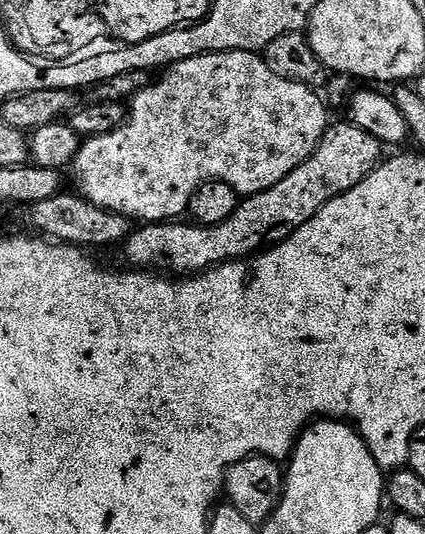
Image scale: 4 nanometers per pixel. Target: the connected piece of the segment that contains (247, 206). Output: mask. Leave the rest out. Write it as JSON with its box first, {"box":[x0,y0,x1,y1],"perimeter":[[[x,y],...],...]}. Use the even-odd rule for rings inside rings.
{"box":[123,120,383,276],"perimeter":[[[348,120],[334,121],[305,163],[295,168],[295,172],[283,176],[275,188],[242,197],[233,215],[223,220],[223,224],[184,226],[184,221],[170,220],[134,229],[123,242],[125,258],[129,261],[126,263],[133,268],[152,268],[169,276],[196,276],[202,270],[220,266],[222,262],[248,259],[285,241],[328,202],[335,200],[335,196],[343,196],[343,192],[355,188],[355,184],[381,165],[381,150],[383,144],[371,136],[371,132],[363,132],[363,128]]]}

